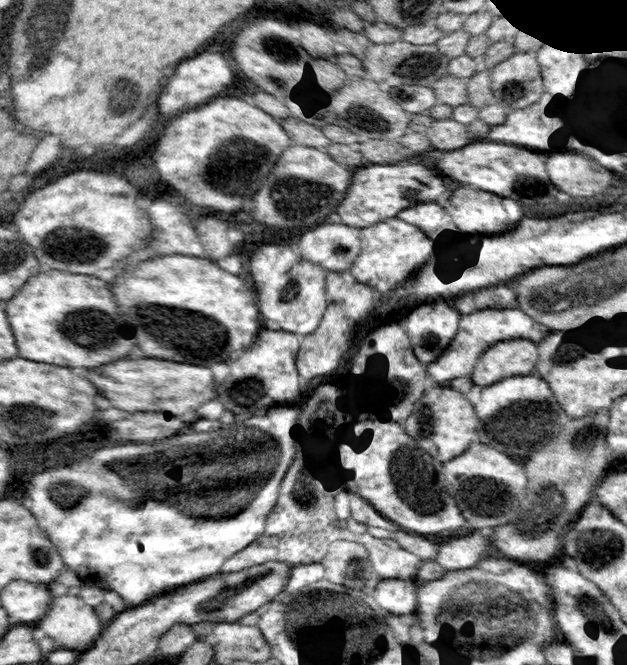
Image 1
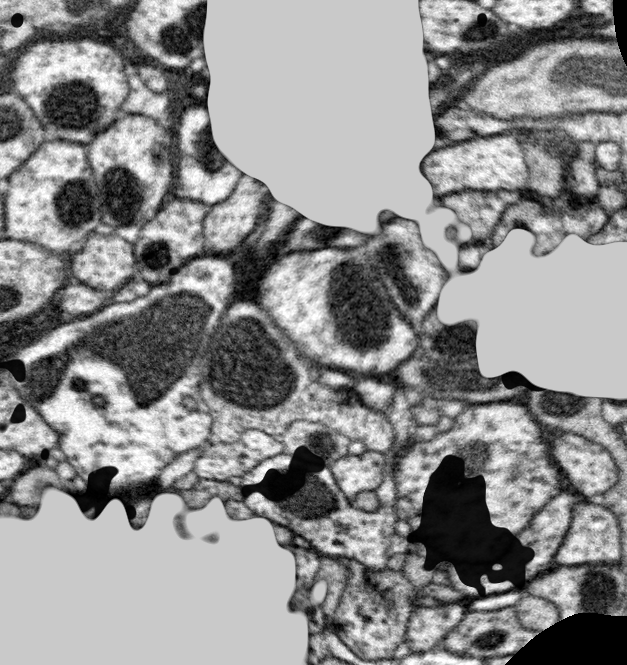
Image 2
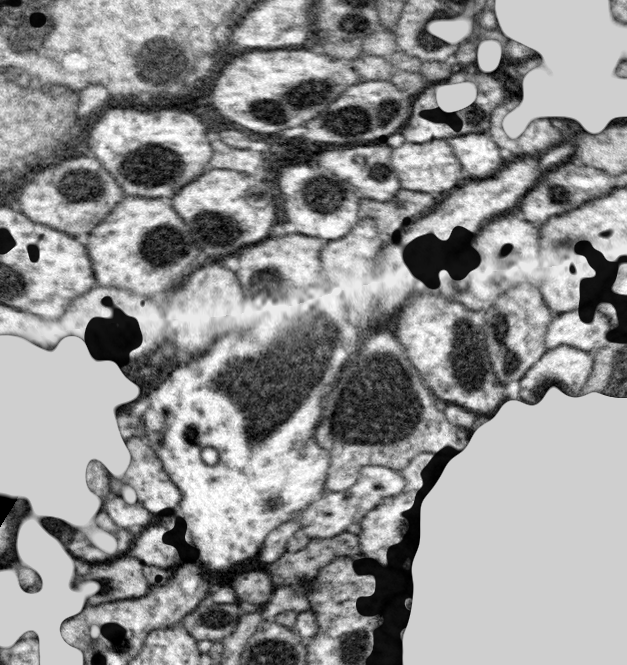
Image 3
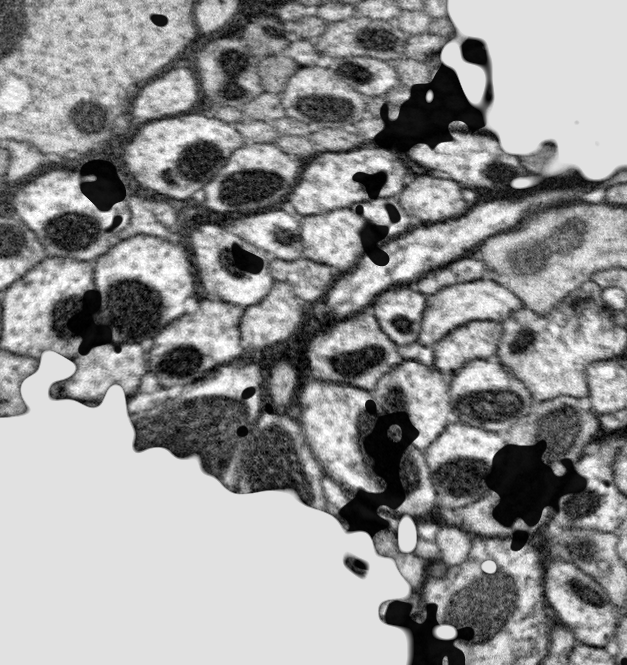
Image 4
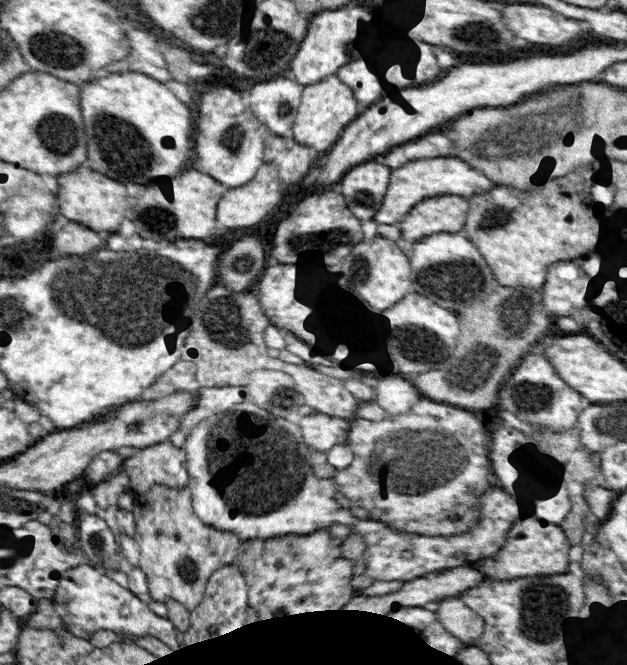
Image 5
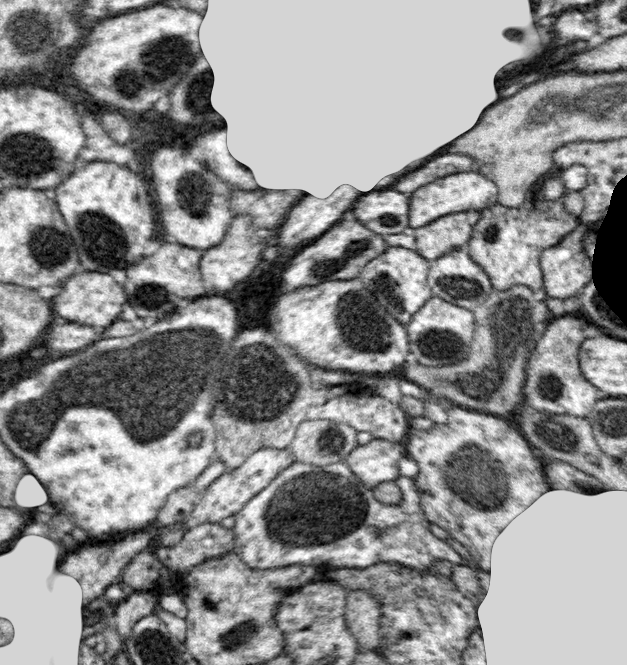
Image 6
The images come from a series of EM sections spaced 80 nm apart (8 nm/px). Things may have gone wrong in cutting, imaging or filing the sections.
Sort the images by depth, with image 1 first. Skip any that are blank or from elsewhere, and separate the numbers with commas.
1, 5, 4, 6, 2, 3

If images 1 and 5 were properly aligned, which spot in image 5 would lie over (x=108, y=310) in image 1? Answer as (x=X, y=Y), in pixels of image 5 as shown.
(x=70, y=111)

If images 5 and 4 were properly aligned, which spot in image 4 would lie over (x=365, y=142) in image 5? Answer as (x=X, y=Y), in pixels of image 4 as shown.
(x=392, y=267)

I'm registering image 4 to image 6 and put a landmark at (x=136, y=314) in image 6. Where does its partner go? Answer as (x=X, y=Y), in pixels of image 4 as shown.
(x=166, y=386)

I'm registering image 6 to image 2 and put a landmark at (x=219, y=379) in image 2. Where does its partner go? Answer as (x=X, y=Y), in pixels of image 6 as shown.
(x=231, y=404)

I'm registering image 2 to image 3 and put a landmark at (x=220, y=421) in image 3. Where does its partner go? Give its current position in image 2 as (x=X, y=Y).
(x=111, y=373)

